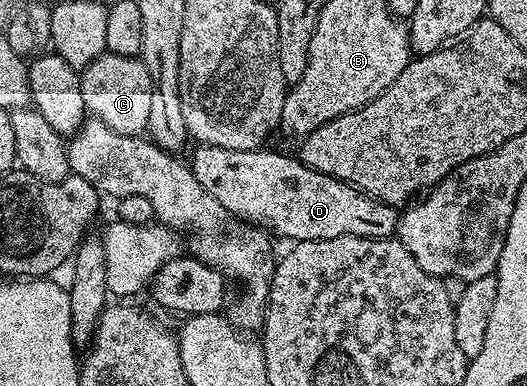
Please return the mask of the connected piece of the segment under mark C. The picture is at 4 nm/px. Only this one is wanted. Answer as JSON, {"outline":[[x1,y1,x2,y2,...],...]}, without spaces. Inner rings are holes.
{"outline":[[105,52,81,70,84,107,90,117,100,119,116,135,143,136,149,130,148,115,152,111,152,75,138,57,125,57]]}

